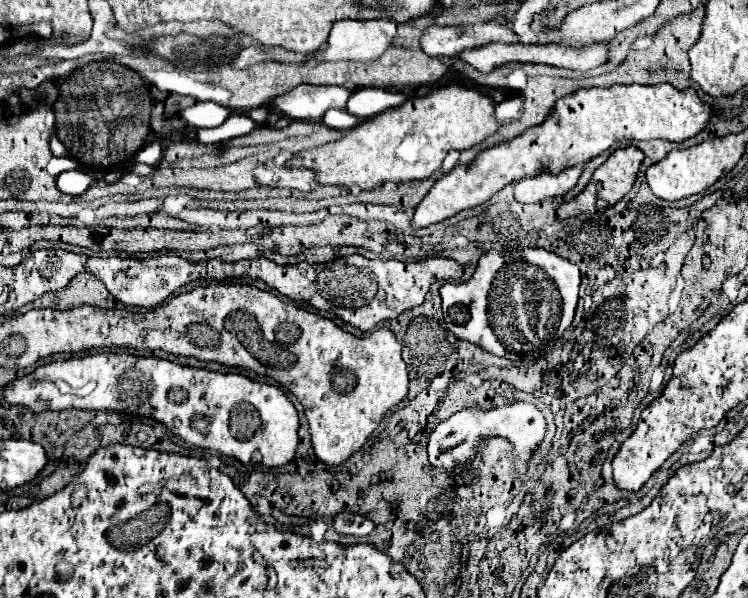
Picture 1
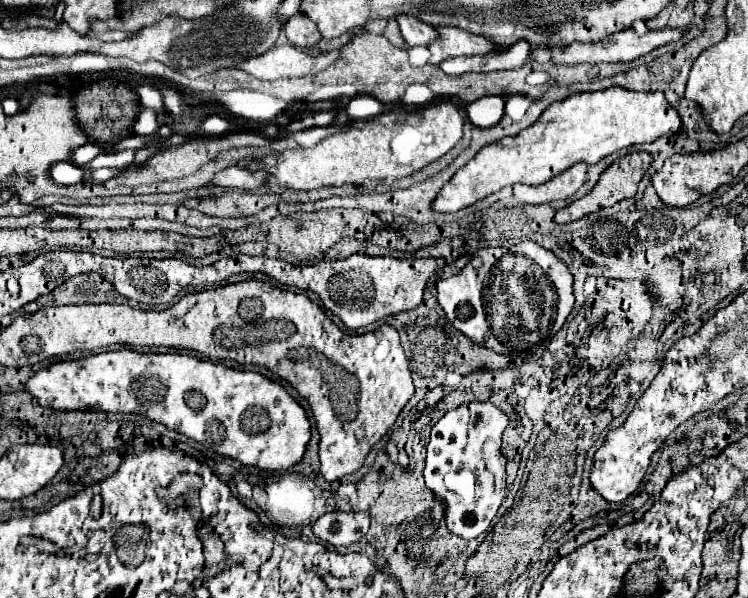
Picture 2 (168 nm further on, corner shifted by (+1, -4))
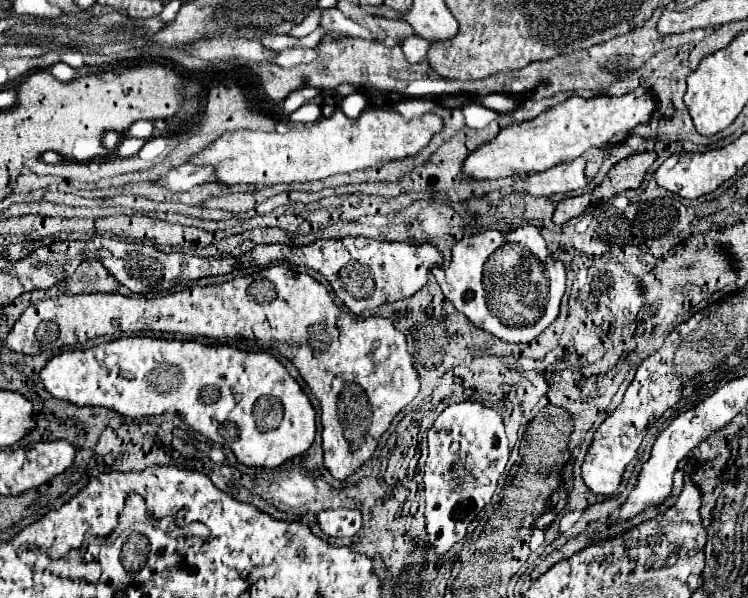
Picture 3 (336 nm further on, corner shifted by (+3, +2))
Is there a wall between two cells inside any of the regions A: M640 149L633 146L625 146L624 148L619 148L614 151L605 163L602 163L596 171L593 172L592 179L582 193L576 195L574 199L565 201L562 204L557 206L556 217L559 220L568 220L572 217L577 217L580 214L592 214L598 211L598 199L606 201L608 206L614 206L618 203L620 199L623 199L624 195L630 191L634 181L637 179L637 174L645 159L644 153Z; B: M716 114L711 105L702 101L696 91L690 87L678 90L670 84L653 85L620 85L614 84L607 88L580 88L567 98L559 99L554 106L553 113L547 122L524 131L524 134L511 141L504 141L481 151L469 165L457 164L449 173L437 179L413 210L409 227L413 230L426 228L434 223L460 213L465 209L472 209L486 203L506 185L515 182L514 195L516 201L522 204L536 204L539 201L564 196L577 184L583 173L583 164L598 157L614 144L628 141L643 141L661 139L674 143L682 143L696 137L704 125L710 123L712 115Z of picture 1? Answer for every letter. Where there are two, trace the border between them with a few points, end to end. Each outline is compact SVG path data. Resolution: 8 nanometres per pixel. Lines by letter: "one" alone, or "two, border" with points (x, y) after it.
A: one
B: two, border (582, 164), (575, 164), (555, 173), (543, 169), (534, 175), (524, 176), (515, 182)

